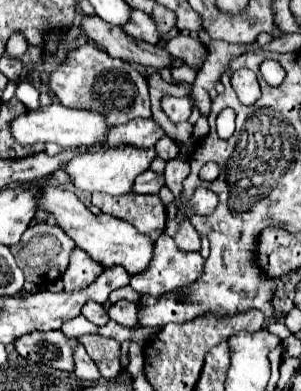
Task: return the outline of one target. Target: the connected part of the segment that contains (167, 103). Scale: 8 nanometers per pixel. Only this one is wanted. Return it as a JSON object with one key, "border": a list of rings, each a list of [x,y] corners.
{"border":[[[163,95],[161,97],[161,109],[165,111],[165,115],[173,121],[173,123],[181,123],[187,121],[191,111],[193,111],[193,103],[189,97],[173,97],[173,95]]]}

